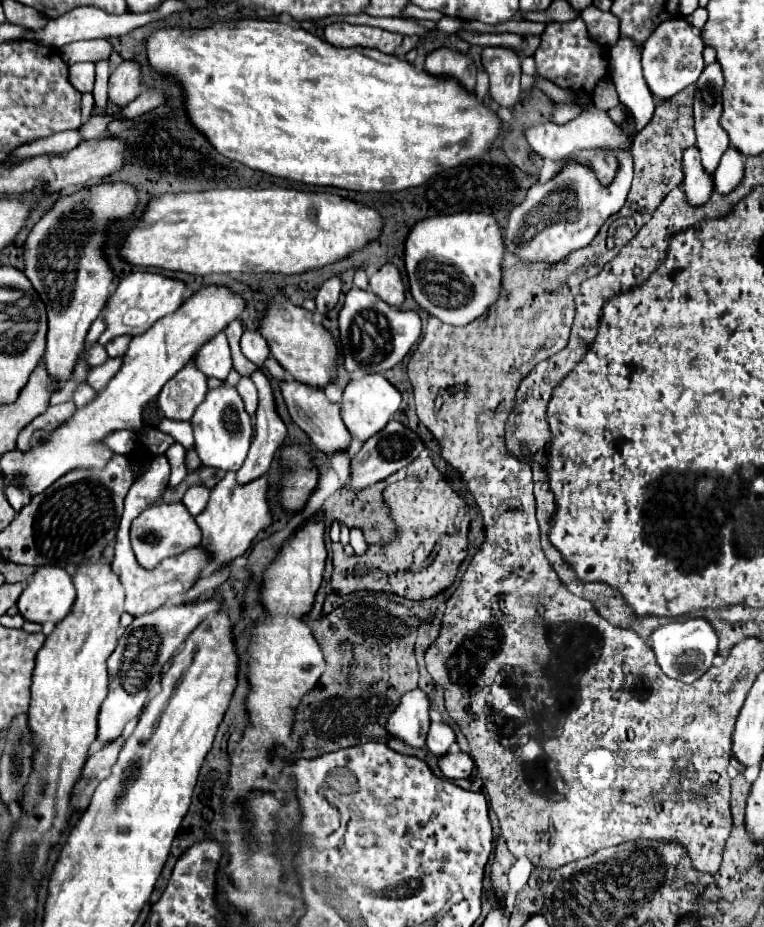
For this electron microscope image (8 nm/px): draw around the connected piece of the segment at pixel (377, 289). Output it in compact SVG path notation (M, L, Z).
M386 263L382 265L372 277L370 277L370 285L372 291L386 301L392 307L400 307L404 303L404 295L406 295L406 285L404 285L404 277L402 273L392 265Z

